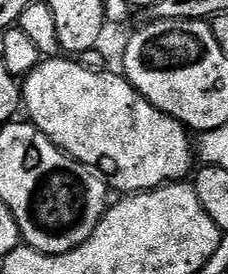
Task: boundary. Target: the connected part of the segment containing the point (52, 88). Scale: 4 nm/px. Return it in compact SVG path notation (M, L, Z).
M50 57L39 62L21 84L29 122L40 128L61 151L101 175L113 190L115 187L122 191L118 193L154 191L157 187L185 180L194 159L196 163L195 152L194 155L190 152L191 136L187 128L170 115L157 111L121 74L113 75L112 71L92 73L70 57Z

